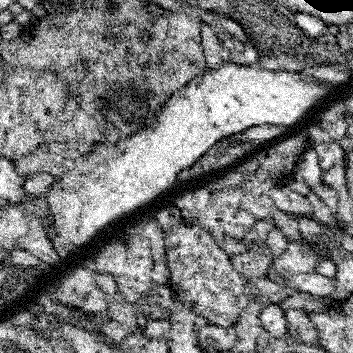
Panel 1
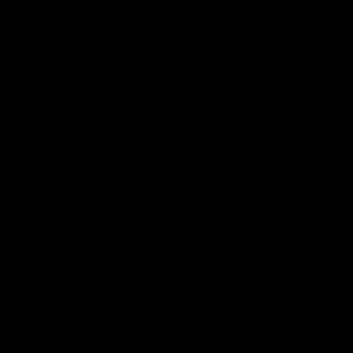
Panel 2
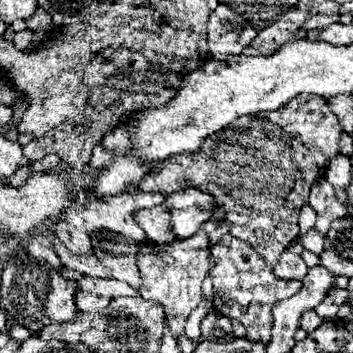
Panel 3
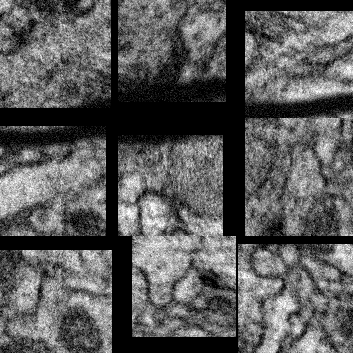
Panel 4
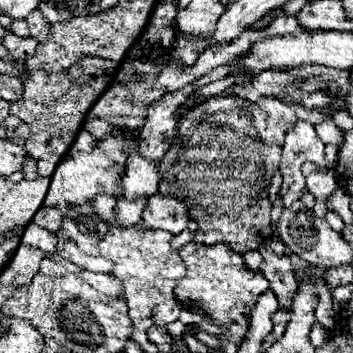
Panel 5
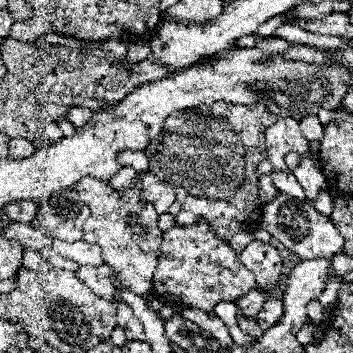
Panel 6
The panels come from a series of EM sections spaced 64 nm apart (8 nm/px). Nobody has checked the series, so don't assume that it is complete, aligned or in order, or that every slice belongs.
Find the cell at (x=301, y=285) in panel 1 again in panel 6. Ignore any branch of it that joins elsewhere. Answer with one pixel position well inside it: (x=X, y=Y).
(x=342, y=263)

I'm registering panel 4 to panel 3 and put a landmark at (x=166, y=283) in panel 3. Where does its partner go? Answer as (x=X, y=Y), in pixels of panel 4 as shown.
(x=152, y=253)

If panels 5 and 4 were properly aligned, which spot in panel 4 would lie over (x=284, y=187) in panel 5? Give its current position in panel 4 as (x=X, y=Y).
(x=297, y=172)

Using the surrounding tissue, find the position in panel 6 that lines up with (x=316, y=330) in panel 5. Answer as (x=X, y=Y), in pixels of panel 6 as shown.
(x=304, y=324)

